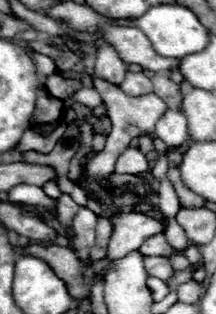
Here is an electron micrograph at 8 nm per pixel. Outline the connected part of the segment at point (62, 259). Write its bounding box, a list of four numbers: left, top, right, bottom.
[24,244,90,298]

